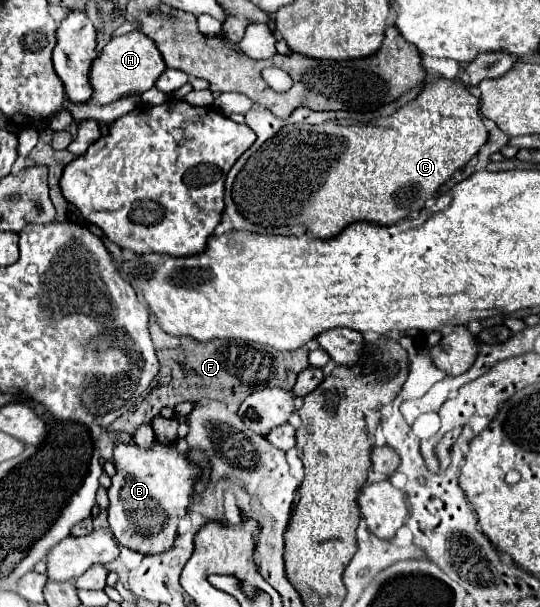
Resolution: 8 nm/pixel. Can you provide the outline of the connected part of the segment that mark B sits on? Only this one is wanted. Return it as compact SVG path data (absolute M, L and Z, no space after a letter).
M133 440L129 442L115 442L113 444L113 464L115 476L111 478L109 486L109 526L117 544L141 552L141 554L161 554L169 550L177 536L177 522L187 516L187 506L191 504L191 494L195 484L201 478L201 466L189 460L187 454L179 452L175 442L161 444L155 440L155 446L141 448Z

